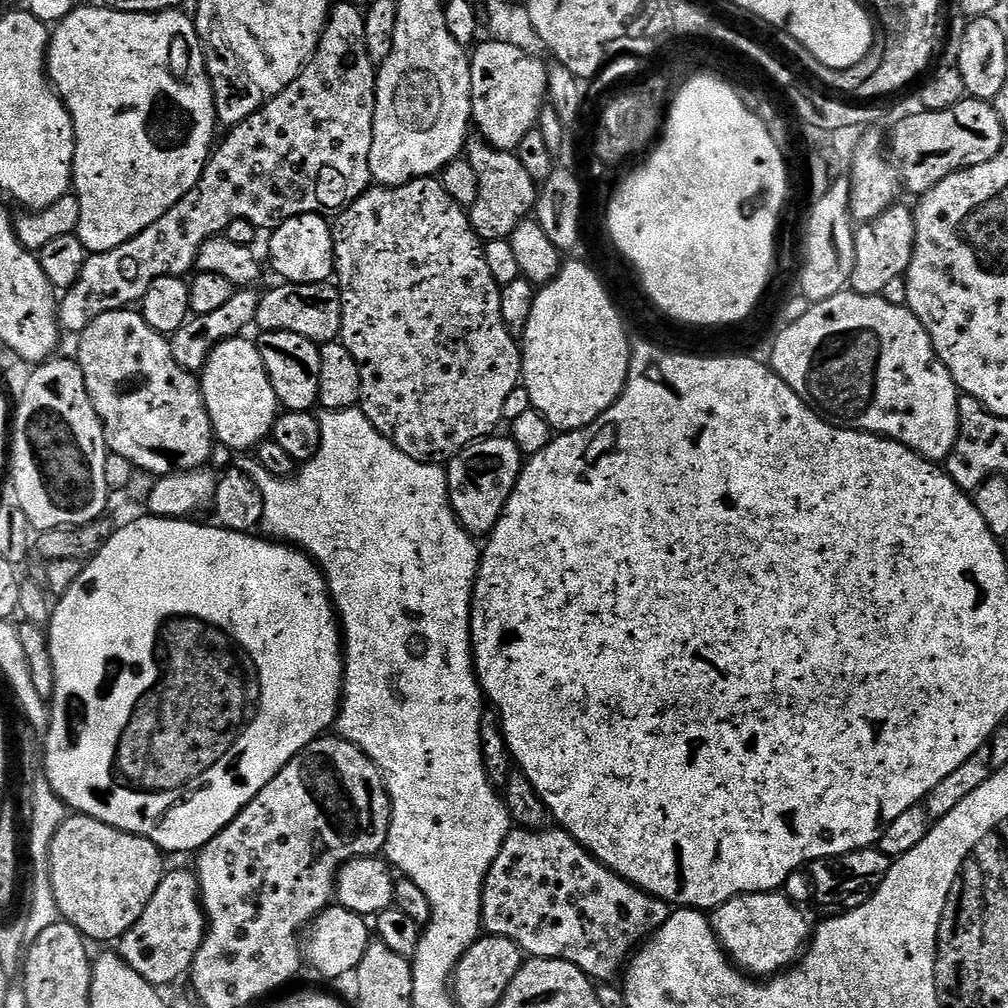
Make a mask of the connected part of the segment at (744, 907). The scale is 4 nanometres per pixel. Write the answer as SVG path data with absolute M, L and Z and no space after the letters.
M780 890L742 894L711 913L710 923L716 931L716 939L728 953L729 960L741 972L753 978L771 978L793 967L809 943L810 924L808 928L808 920L804 917L803 910L790 897L783 896L784 894Z

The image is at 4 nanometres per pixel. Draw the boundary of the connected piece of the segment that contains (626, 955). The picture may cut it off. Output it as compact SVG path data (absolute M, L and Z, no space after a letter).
M516 826L509 831L507 838L502 842L502 846L498 850L498 858L494 858L494 862L484 879L482 910L480 911L482 928L487 935L510 938L510 942L517 944L521 952L538 960L565 960L570 962L574 966L578 966L578 970L585 972L588 979L593 982L615 981L615 976L618 975L617 977L619 977L625 971L633 953L651 937L652 933L657 932L667 922L669 915L669 904L664 900L660 900L657 896L650 895L649 892L636 888L630 881L623 880L617 872L611 872L602 861L588 853L570 833L565 832L559 826L548 826L537 831Z

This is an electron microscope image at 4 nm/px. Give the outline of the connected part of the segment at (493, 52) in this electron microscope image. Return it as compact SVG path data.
M485 39L485 44L475 45L476 53L471 53L472 69L470 70L470 86L472 87L472 124L478 131L479 139L498 152L515 152L518 142L526 138L530 129L537 127L541 109L546 104L548 91L549 65L543 64L540 56L531 56L516 46L506 42Z

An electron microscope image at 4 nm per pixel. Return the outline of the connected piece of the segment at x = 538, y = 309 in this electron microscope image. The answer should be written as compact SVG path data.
M572 264L572 268L561 267L556 277L535 293L533 309L522 337L522 387L530 394L530 402L535 412L542 414L542 418L546 418L548 425L557 433L573 432L590 426L590 422L594 422L600 417L624 393L624 383L630 373L632 350L628 332L624 329L624 320L620 317L619 310L616 309L616 303L614 296L604 296L604 292L600 292L600 283L596 282L596 276L592 276L592 272L588 272L588 268L580 268L580 264Z

